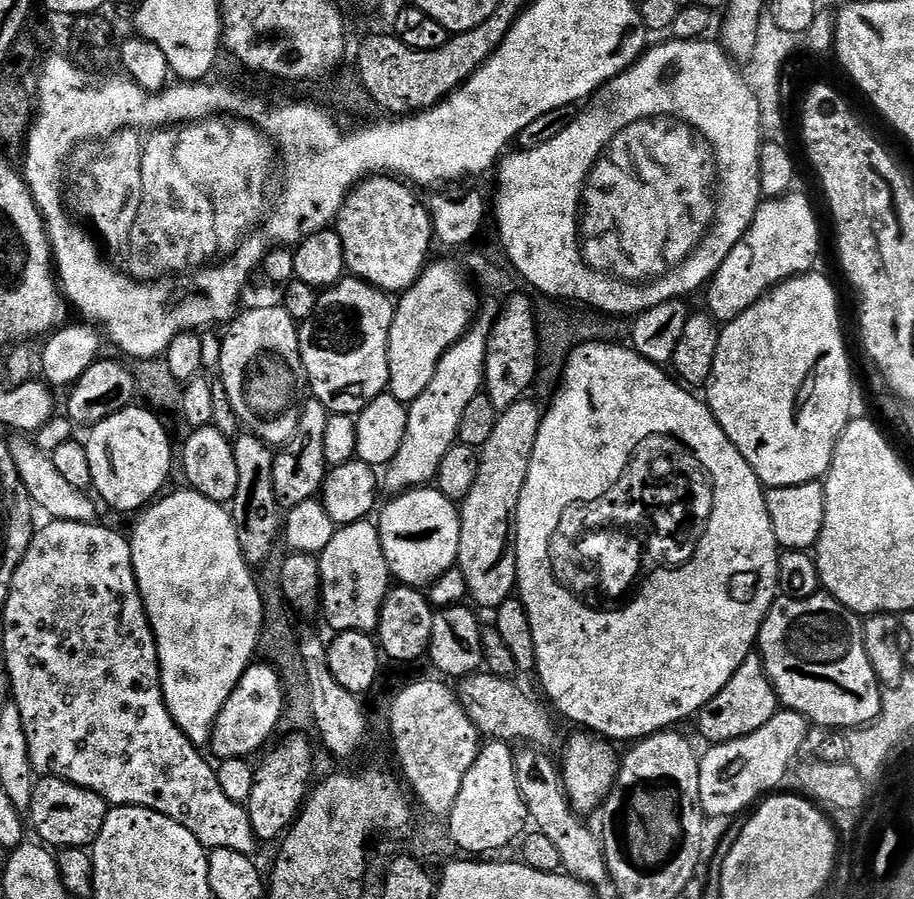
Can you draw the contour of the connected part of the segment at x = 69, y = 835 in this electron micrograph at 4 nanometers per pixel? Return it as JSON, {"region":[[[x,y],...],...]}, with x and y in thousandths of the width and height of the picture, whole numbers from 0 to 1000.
{"region":[[[49,863],[38,869],[33,898],[35,917],[39,920],[40,928],[45,930],[40,931],[58,944],[95,944],[104,939],[119,902],[118,891],[96,877],[78,872],[74,868],[65,868],[62,863]]]}

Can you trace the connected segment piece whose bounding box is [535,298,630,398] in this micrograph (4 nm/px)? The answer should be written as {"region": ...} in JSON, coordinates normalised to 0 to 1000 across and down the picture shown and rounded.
{"region":[[[604,331],[592,333],[592,338],[585,339],[588,367],[588,389],[590,392],[590,409],[585,426],[591,429],[591,436],[596,443],[605,439],[609,430],[609,419],[600,418],[600,414],[612,415],[621,404],[628,387],[638,383],[677,383],[686,379],[689,374],[689,360],[686,355],[658,349],[651,345],[636,345]]]}

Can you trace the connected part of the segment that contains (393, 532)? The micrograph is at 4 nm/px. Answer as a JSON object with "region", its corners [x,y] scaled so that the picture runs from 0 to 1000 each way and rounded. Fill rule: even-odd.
{"region":[[[461,541],[449,543],[428,553],[429,557],[417,564],[414,586],[416,602],[418,603],[418,616],[425,626],[425,635],[433,641],[439,651],[447,654],[463,655],[477,648],[481,641],[488,640],[495,632],[500,631],[501,603],[503,602],[503,567],[502,564],[488,549],[484,549],[476,541]]]}

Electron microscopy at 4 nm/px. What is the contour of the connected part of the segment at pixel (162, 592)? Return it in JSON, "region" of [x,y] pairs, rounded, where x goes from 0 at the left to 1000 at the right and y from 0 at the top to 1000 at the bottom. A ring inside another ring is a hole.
{"region":[[[185,546],[178,554],[172,555],[152,575],[154,578],[146,585],[144,592],[142,591],[142,604],[149,651],[153,657],[153,664],[158,667],[158,681],[162,684],[162,695],[166,697],[166,704],[171,711],[171,731],[175,737],[175,765],[179,769],[179,783],[184,788],[184,793],[190,799],[190,803],[206,818],[207,823],[216,830],[223,830],[232,822],[232,813],[243,785],[247,785],[252,772],[260,763],[271,740],[277,737],[278,731],[281,729],[284,710],[288,705],[289,672],[286,651],[282,645],[276,642],[277,633],[271,627],[266,610],[261,605],[261,590],[258,587],[253,568],[244,560],[231,557],[230,554],[222,553],[217,547],[202,546],[188,548]]]}

